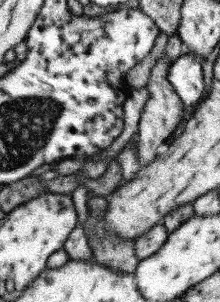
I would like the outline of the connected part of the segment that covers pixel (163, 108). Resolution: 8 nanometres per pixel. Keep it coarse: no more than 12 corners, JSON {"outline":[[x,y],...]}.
{"outline":[[156,61],[137,123],[139,168],[158,156],[184,115]]}

